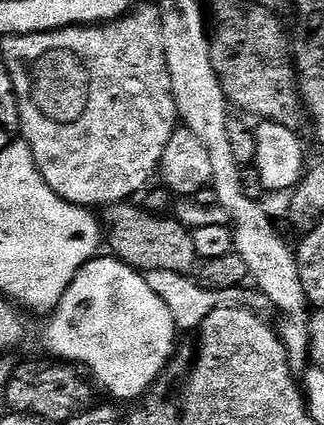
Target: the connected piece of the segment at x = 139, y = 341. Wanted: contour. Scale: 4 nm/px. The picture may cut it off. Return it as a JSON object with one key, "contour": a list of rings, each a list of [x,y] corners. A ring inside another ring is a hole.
{"contour":[[[103,258],[91,259],[79,270],[77,277],[73,277],[69,289],[65,289],[65,297],[61,297],[59,306],[50,312],[48,319],[51,320],[43,331],[43,339],[56,360],[87,366],[91,370],[90,378],[99,387],[103,386],[112,395],[112,400],[138,400],[151,390],[151,384],[171,360],[171,353],[177,346],[177,328],[169,309],[165,309],[165,301],[149,289],[140,272],[117,258]]]}

